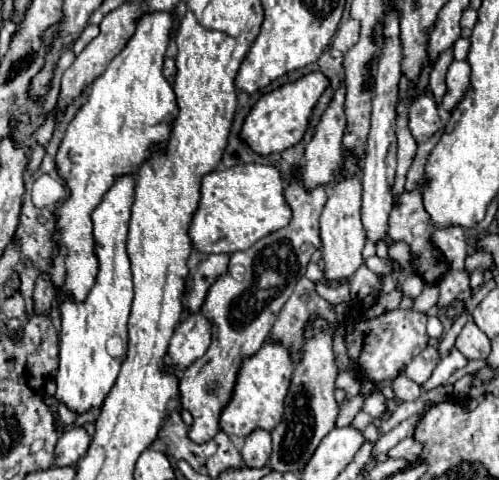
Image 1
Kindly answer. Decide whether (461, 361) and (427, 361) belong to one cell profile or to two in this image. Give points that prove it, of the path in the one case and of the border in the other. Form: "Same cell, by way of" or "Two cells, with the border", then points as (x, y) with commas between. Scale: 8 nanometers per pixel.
Two cells, with the border (421, 385), (425, 384), (425, 382), (427, 382), (427, 380), (431, 378), (435, 368), (437, 368), (442, 357)

